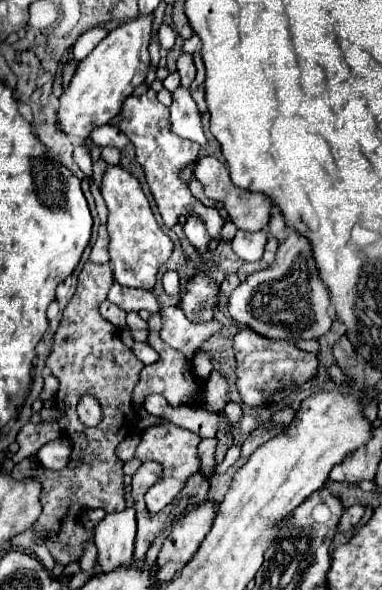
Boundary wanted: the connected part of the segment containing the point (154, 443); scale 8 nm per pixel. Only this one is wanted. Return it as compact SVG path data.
M169 421L163 423L163 435L147 435L147 441L141 441L141 445L137 447L135 457L139 461L157 461L163 467L163 473L161 473L159 481L145 495L147 509L151 513L157 513L163 507L167 507L181 493L181 489L185 487L187 477L197 473L197 445L199 445L199 441L201 441L199 435L195 435L187 429L181 429L181 427L177 427Z

